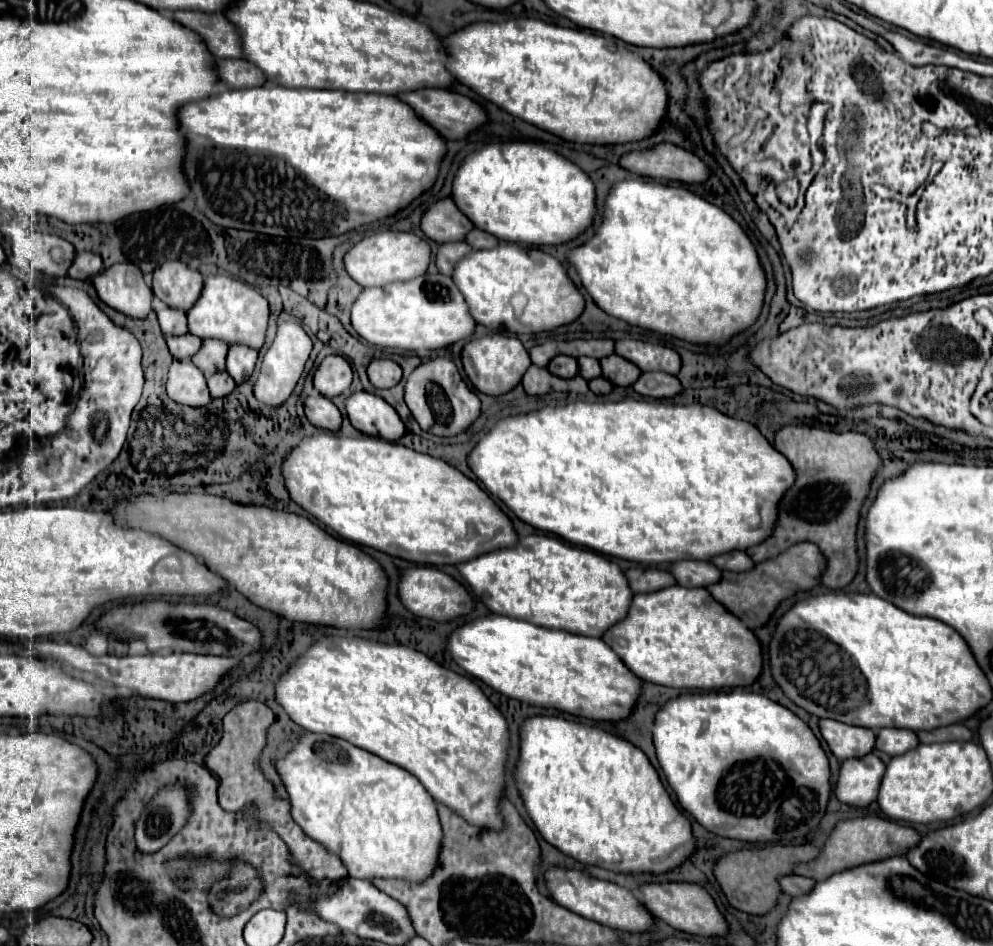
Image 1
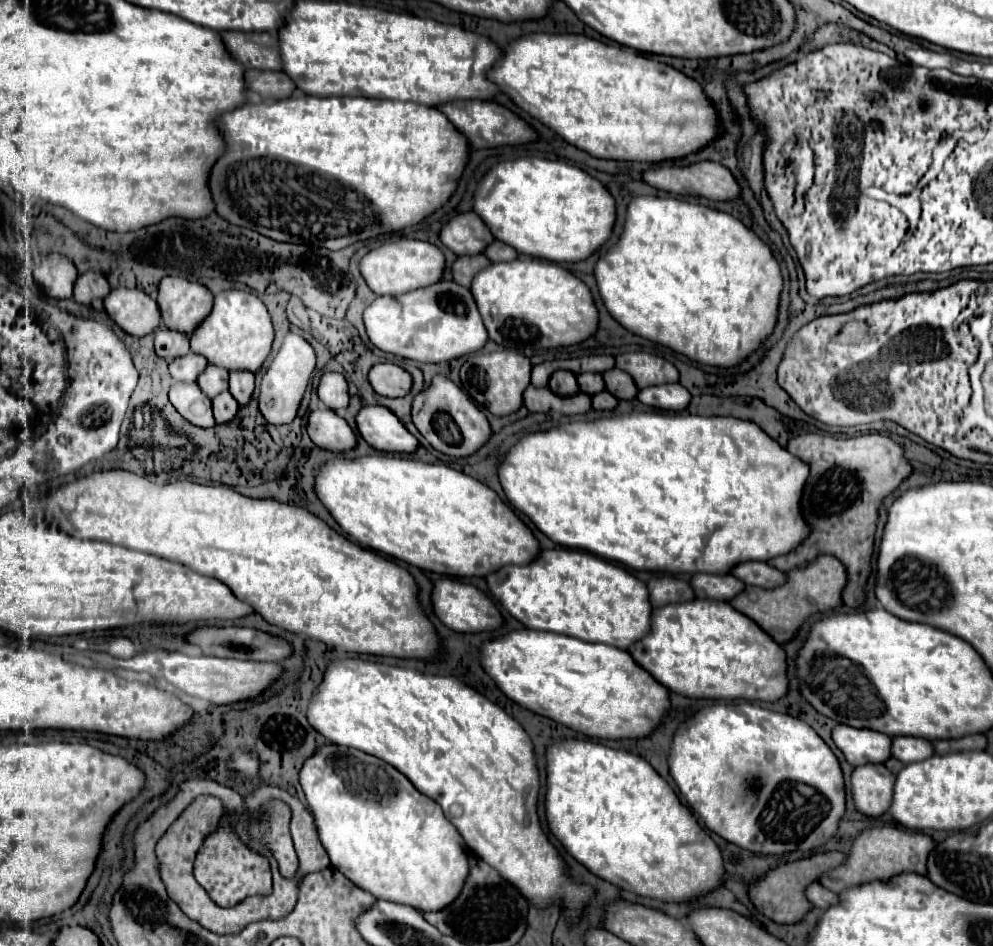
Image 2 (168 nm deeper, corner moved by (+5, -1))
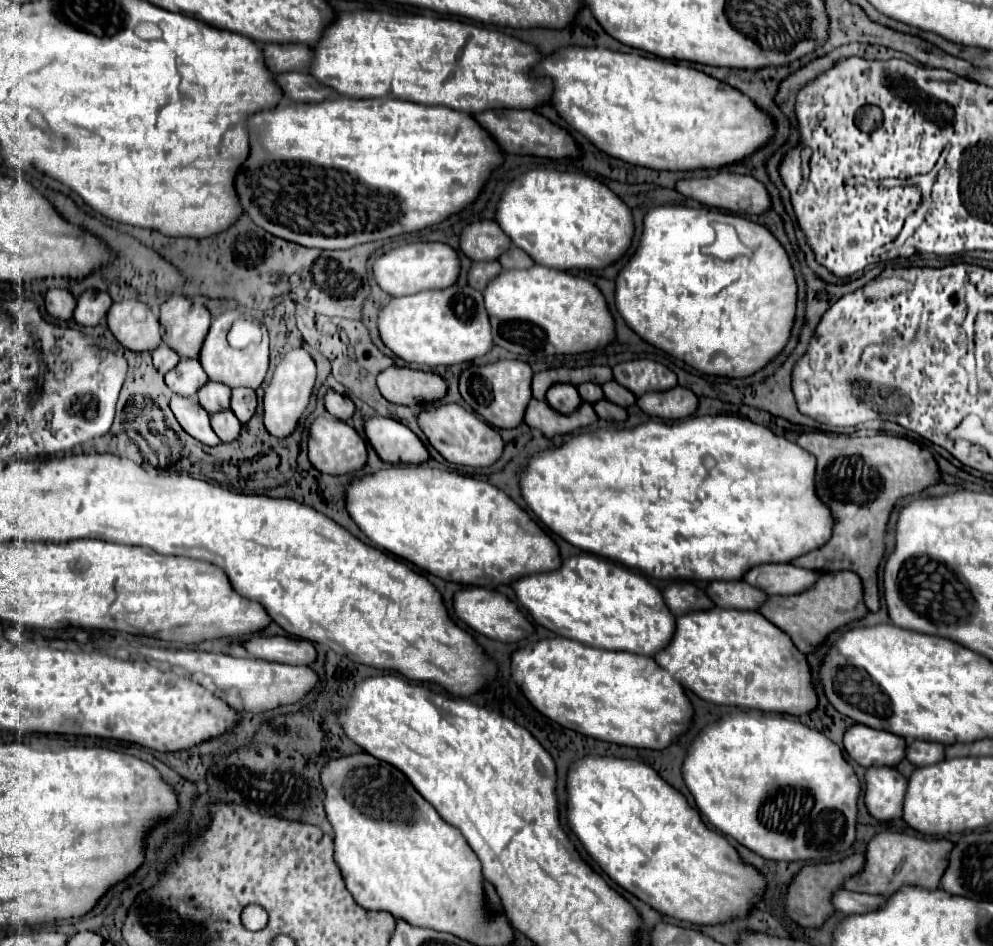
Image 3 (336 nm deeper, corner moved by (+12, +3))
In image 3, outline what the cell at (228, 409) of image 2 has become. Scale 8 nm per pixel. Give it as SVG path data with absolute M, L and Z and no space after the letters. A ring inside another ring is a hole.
M222 409L210 417L214 433L220 437L220 441L234 441L240 433L242 423L236 419L236 415L230 409Z

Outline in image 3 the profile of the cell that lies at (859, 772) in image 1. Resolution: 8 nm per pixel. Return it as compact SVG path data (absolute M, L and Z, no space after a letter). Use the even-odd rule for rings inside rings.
M868 767L864 781L864 805L880 821L900 817L900 799L904 799L904 775L894 767Z

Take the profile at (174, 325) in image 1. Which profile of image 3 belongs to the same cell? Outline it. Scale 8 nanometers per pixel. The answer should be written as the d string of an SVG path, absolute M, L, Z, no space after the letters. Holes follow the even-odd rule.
M166 345L156 347L156 349L152 351L152 359L154 359L154 367L156 367L160 373L170 371L170 369L172 369L172 367L176 367L176 363L180 361L178 353L176 353L176 351L172 351L172 349L170 349L170 347L166 347Z

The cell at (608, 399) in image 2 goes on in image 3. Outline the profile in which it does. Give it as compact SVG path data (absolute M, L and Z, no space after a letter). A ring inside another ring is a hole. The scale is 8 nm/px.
M600 399L592 407L600 419L606 419L606 421L624 421L626 419L626 409L610 403L608 399Z

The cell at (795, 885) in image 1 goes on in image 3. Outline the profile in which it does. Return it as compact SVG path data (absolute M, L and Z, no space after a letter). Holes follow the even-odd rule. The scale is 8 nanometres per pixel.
M838 889L832 895L832 905L836 911L850 915L850 913L864 913L864 911L872 911L880 905L880 899L884 899L882 895L866 895L866 893L854 893L854 891L846 891L846 889Z

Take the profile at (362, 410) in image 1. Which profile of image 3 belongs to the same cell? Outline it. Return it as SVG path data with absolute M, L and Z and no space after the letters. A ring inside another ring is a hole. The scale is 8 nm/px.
M374 415L364 421L364 433L372 449L388 463L424 463L428 449L400 421Z

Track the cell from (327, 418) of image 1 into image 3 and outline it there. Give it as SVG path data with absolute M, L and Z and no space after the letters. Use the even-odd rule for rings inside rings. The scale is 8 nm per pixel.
M316 417L308 431L308 457L310 457L310 463L322 473L344 475L360 469L366 463L366 443L346 421Z

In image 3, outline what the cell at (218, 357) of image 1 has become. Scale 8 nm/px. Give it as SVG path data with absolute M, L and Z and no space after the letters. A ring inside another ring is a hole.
M208 381L204 387L198 389L198 403L212 415L220 409L230 407L230 387L218 381Z

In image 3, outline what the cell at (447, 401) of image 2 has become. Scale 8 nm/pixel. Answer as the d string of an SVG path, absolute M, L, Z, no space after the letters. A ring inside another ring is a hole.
M440 403L440 405L426 405L418 415L418 425L428 437L428 443L450 463L456 465L470 465L470 467L488 467L492 465L502 449L504 441L494 427L482 421L476 413L466 411L462 405L456 403Z

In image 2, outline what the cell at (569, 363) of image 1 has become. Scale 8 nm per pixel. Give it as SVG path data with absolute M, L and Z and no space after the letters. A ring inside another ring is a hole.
M569 371L553 373L549 379L549 387L551 391L555 391L555 395L575 395L575 391L579 391L575 375Z

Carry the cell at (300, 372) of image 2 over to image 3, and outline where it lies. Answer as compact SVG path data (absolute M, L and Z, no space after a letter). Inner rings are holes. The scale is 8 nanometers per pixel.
M302 347L288 351L274 369L272 381L264 391L264 425L276 437L286 437L294 431L298 417L310 401L310 393L316 379L316 365L310 353Z

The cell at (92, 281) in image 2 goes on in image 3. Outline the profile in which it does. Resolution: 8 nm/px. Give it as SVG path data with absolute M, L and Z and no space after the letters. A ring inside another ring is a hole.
M86 289L78 301L76 301L76 309L74 309L74 319L80 325L86 327L94 327L100 323L100 319L106 315L108 307L112 305L112 299L106 291L92 291Z

